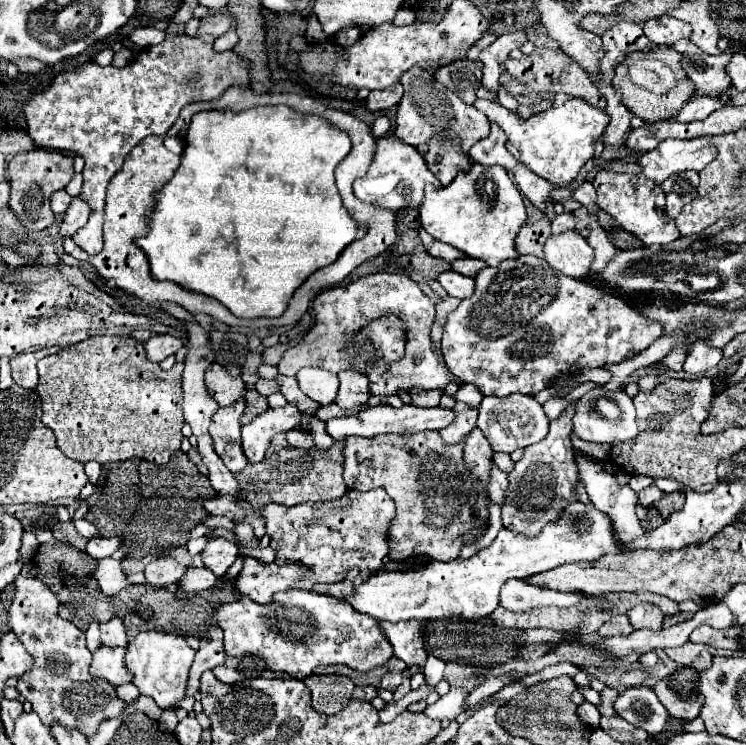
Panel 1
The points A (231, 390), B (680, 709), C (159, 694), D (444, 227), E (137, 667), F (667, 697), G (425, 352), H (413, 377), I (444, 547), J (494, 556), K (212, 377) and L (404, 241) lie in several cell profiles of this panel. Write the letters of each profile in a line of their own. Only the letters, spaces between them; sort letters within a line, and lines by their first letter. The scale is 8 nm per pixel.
A K
B F
C E
D
G H
I
J
L

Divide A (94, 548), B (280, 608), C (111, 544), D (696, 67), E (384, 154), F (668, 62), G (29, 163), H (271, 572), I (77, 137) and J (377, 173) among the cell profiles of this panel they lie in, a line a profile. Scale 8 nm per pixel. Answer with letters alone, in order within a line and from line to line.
A C
B
D
E J
F
G
H
I

